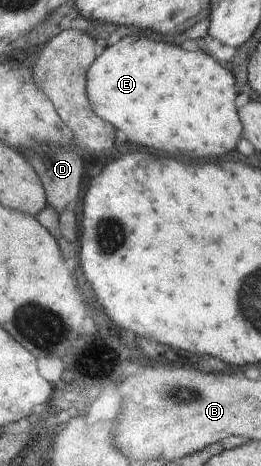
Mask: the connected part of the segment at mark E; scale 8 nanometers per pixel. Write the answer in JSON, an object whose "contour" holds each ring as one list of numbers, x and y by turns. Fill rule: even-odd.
{"contour":[[139,35,127,36,117,45,107,43,103,53,97,56,89,68,87,83,87,93,95,113,105,121,111,121,117,129,125,131,129,141,137,145,165,151,169,155,177,155,179,151,209,159,219,157,221,147,225,151,233,151,241,135,241,123,233,105,235,81,223,67,219,67,201,51,189,53,169,43,157,43]]}

